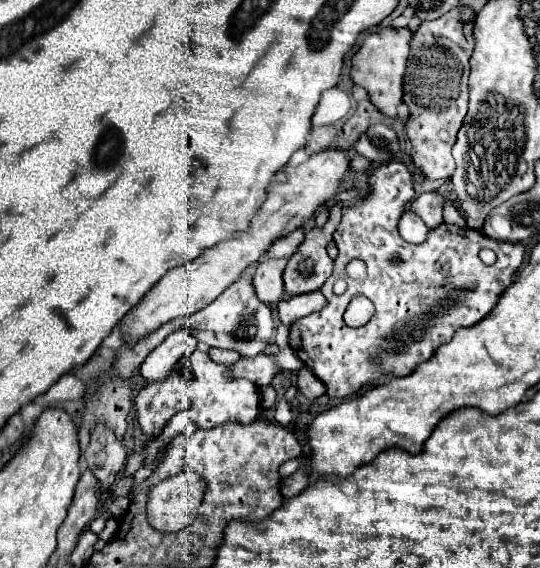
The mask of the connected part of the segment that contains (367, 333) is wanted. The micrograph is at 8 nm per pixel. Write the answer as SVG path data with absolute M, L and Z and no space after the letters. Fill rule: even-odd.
M388 162L388 164L378 166L370 176L370 186L372 186L372 194L364 202L342 210L342 220L334 232L334 242L340 254L334 260L332 278L328 278L328 282L324 282L324 288L322 288L322 294L328 300L326 308L302 318L296 324L296 336L294 336L294 326L290 330L292 350L296 346L296 356L304 362L306 368L312 368L312 372L326 384L326 390L328 390L326 394L332 398L348 398L348 396L358 394L366 384L384 384L390 378L410 374L412 368L416 368L416 364L426 362L438 346L442 346L444 342L450 342L452 334L458 328L466 328L482 320L494 308L500 294L512 284L514 274L524 262L522 244L496 242L496 240L476 234L476 230L472 228L458 228L450 224L446 224L446 228L430 230L428 238L422 244L404 242L398 234L396 225L405 209L405 204L413 198L414 190L412 190L412 174L402 162ZM482 248L490 248L496 252L498 258L492 266L486 266L478 258L478 252ZM394 254L402 258L400 266L394 266L390 262L390 256ZM354 258L364 260L368 266L368 278L364 282L352 282L344 272L346 264ZM338 278L346 278L348 282L348 288L342 296L336 296L332 292L332 286ZM356 294L364 294L376 306L374 316L362 328L350 328L342 320L342 314L348 302Z

